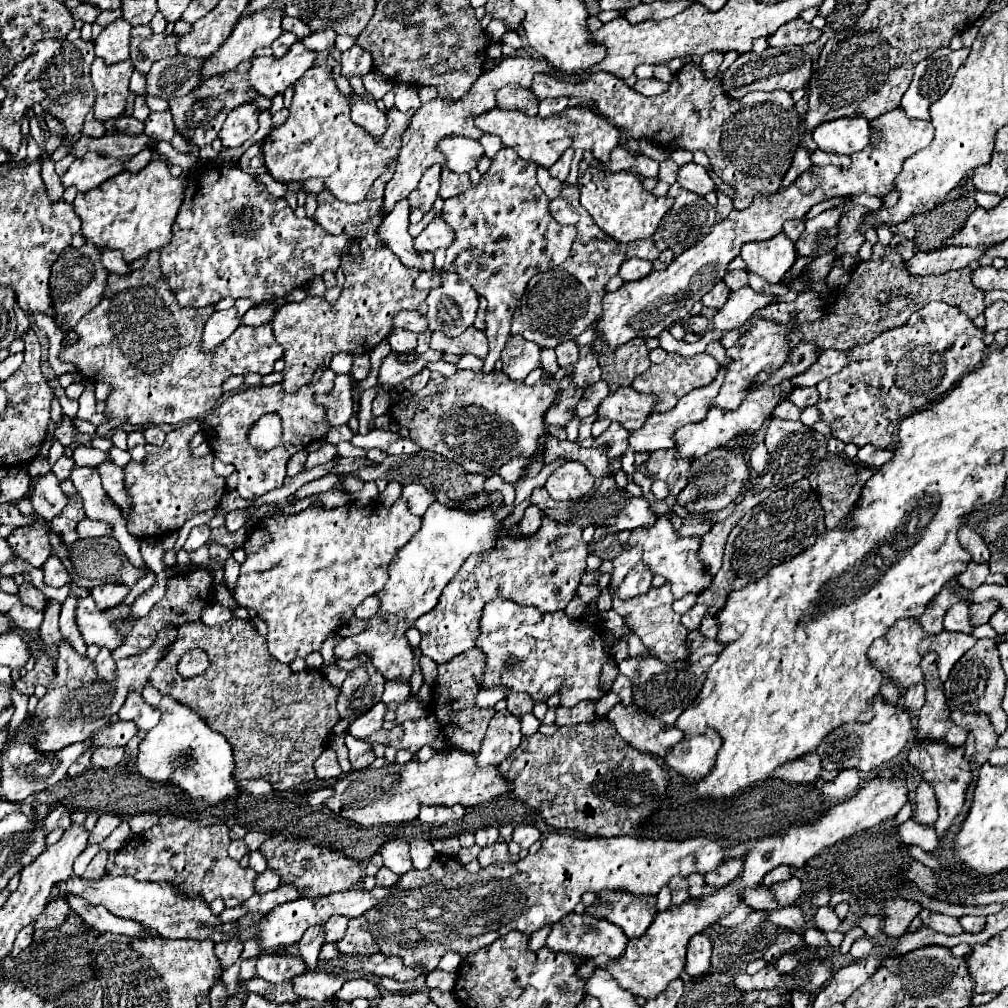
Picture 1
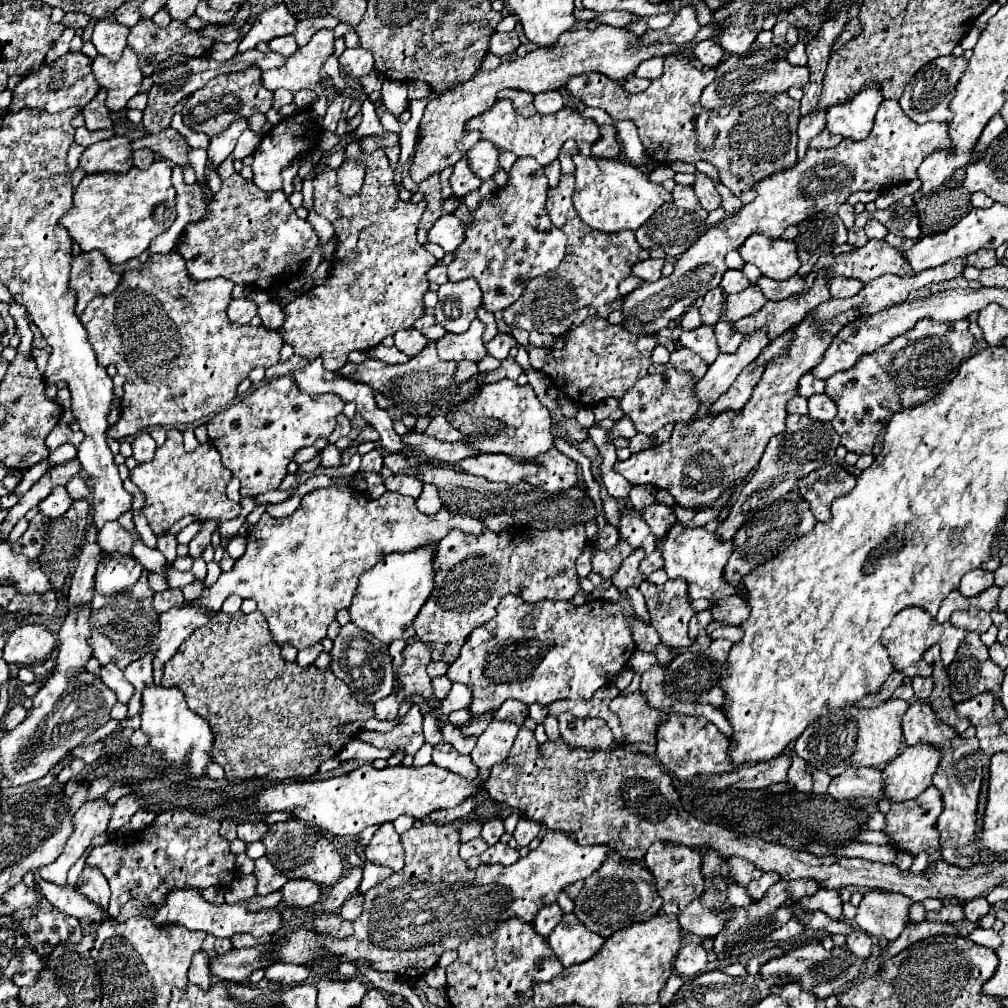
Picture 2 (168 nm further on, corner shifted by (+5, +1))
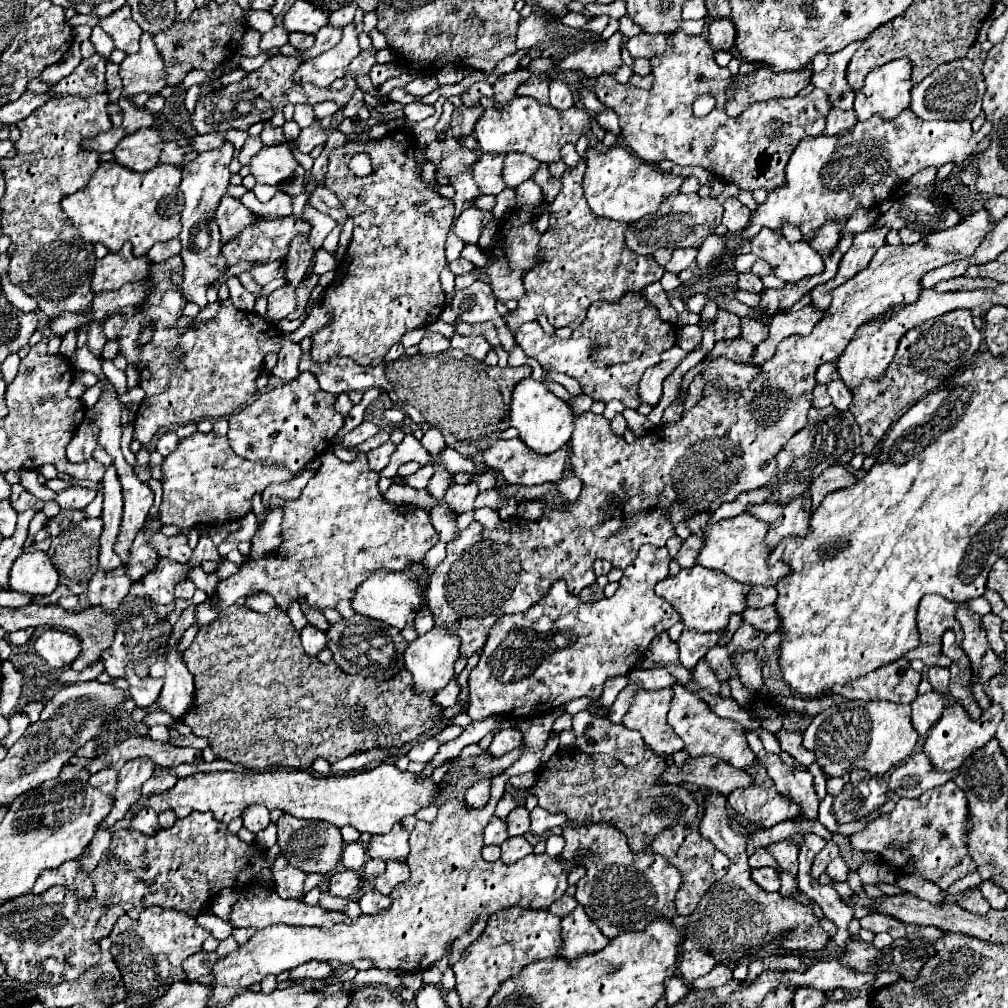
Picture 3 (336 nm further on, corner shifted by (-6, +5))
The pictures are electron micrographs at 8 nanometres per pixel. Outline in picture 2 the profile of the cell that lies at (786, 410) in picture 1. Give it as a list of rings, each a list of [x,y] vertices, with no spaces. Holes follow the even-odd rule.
[[[796,395],[796,397],[788,403],[788,413],[806,415],[806,413],[808,413],[808,399],[802,397],[802,395]]]

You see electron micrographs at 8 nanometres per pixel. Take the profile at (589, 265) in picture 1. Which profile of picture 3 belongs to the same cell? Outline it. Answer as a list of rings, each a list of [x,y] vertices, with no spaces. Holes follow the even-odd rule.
[[[581,161],[561,177],[561,191],[549,207],[549,229],[543,233],[543,265],[537,265],[523,277],[525,295],[507,317],[511,331],[527,321],[535,321],[539,315],[545,315],[553,327],[577,329],[591,303],[619,303],[623,295],[641,293],[645,285],[659,281],[665,273],[653,255],[641,257],[627,249],[623,235],[627,225],[591,213],[583,197],[583,175],[585,163]]]

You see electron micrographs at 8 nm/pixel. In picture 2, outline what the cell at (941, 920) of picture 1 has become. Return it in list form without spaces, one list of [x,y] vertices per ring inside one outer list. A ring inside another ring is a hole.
[[[946,903],[940,911],[932,911],[928,913],[930,921],[962,921],[964,917],[964,909],[962,903]]]

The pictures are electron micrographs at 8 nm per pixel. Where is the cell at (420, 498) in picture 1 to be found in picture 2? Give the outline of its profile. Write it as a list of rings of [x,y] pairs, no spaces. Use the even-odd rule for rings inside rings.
[[[424,485],[424,491],[422,495],[416,499],[416,507],[420,513],[426,513],[426,515],[434,515],[442,509],[442,501],[438,497],[438,489],[434,485]]]

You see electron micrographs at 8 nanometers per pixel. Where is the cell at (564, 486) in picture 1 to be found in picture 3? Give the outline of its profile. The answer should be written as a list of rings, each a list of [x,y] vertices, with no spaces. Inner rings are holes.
[[[491,439],[489,447],[483,449],[479,453],[483,457],[483,461],[489,467],[501,469],[505,481],[509,483],[521,483],[521,485],[541,485],[541,483],[559,483],[565,475],[567,469],[567,459],[569,459],[569,449],[561,447],[559,451],[551,453],[551,455],[539,455],[531,449],[527,449],[527,445],[523,445],[523,441],[519,439]]]

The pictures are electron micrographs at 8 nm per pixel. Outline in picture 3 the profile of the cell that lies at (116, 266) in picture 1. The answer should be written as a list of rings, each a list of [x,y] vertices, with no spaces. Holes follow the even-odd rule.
[[[179,239],[154,244],[147,253],[147,257],[152,263],[160,263],[174,256],[175,253],[179,253]]]

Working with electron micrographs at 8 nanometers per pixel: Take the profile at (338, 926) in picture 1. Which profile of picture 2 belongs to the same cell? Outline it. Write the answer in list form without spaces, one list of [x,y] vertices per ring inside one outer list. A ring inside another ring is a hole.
[[[362,893],[352,895],[352,897],[342,905],[340,915],[342,915],[344,919],[348,919],[348,921],[358,919],[358,917],[362,915],[362,903],[364,903],[364,895],[362,895]]]

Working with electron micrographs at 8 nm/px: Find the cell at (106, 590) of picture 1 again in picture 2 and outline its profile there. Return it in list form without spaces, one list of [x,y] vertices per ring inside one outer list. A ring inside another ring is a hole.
[[[114,553],[108,561],[98,565],[96,571],[96,593],[114,595],[124,589],[130,589],[142,573],[142,565],[132,555]]]

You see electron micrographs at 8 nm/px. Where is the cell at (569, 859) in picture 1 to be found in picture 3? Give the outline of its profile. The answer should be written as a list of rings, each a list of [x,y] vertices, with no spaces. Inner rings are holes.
[[[615,677],[611,681],[607,681],[603,695],[599,697],[599,701],[595,699],[575,699],[567,705],[561,705],[555,711],[549,711],[545,715],[539,715],[531,721],[529,731],[523,735],[523,757],[519,757],[509,769],[505,769],[505,773],[492,777],[491,779],[491,799],[483,809],[467,809],[467,805],[463,805],[459,799],[451,797],[447,801],[443,801],[443,805],[439,805],[439,815],[433,823],[425,823],[425,821],[417,821],[413,833],[411,833],[411,855],[407,859],[407,865],[411,869],[411,877],[407,881],[403,881],[401,885],[397,885],[391,891],[391,901],[393,905],[389,909],[383,909],[375,915],[359,915],[355,921],[347,923],[335,923],[329,929],[315,929],[315,927],[291,927],[291,925],[271,925],[265,927],[261,931],[257,931],[245,945],[241,945],[237,951],[225,955],[217,965],[215,965],[215,993],[213,993],[213,1003],[211,1007],[223,1007],[227,1001],[231,1001],[231,997],[235,993],[239,993],[241,989],[247,989],[253,983],[259,983],[265,975],[279,975],[281,971],[293,969],[297,965],[303,965],[311,959],[317,961],[339,961],[343,967],[351,965],[357,959],[371,959],[375,963],[377,969],[385,969],[385,971],[417,971],[417,969],[427,969],[429,965],[437,963],[439,959],[443,959],[445,955],[445,947],[449,943],[449,937],[459,937],[463,933],[469,931],[469,927],[481,917],[481,913],[497,913],[501,909],[519,905],[519,907],[531,907],[531,909],[547,909],[551,903],[555,903],[557,899],[563,897],[565,889],[567,889],[567,875],[571,869],[575,869],[577,865],[581,865],[579,861],[599,861],[597,853],[587,851],[587,849],[579,849],[575,859],[565,861],[561,857],[551,857],[547,853],[543,855],[527,855],[521,861],[517,861],[515,865],[505,865],[503,861],[495,861],[495,863],[487,863],[482,857],[483,848],[483,832],[487,823],[491,821],[493,813],[495,813],[495,805],[503,796],[503,787],[509,778],[514,775],[533,772],[539,769],[541,765],[541,757],[543,757],[543,749],[547,743],[547,737],[551,733],[553,721],[561,711],[569,711],[571,715],[579,713],[579,711],[589,711],[589,707],[593,705],[593,709],[597,711],[609,711],[615,697],[619,695],[619,691],[627,685],[627,677]]]

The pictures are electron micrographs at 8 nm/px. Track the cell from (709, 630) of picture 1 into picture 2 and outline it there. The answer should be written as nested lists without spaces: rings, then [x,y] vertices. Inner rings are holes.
[[[728,597],[728,599],[716,601],[716,605],[712,607],[712,617],[716,621],[740,625],[740,621],[748,619],[748,601],[744,601],[744,597]]]

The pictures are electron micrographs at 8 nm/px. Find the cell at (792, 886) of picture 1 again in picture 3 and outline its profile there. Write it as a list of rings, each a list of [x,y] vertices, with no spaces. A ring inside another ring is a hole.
[[[837,857],[835,861],[831,861],[825,869],[825,873],[833,879],[833,881],[845,881],[847,879],[847,865],[841,857]]]

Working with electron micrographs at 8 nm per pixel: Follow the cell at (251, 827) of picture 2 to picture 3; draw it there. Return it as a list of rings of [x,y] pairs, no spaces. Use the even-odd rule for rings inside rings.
[[[263,805],[249,807],[247,813],[243,813],[243,825],[245,825],[251,833],[263,831],[269,823],[271,823],[271,819],[269,819],[269,809],[263,807]]]

